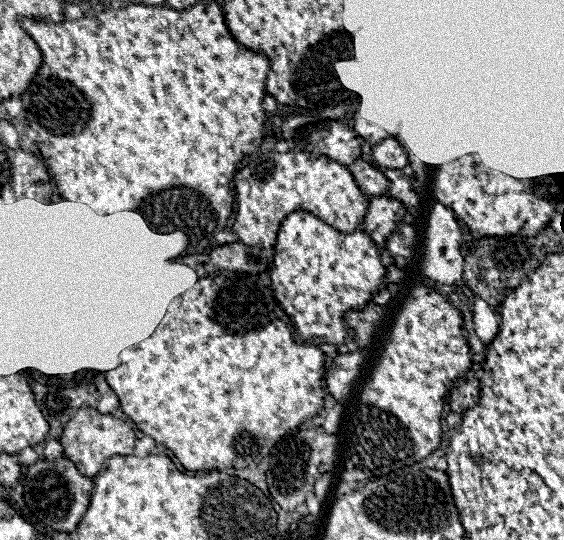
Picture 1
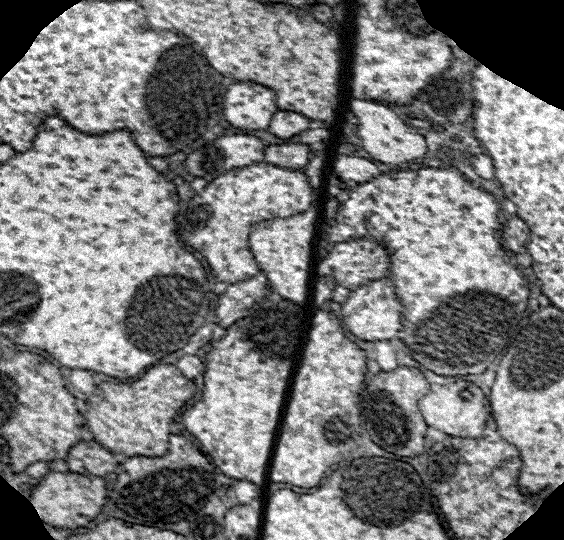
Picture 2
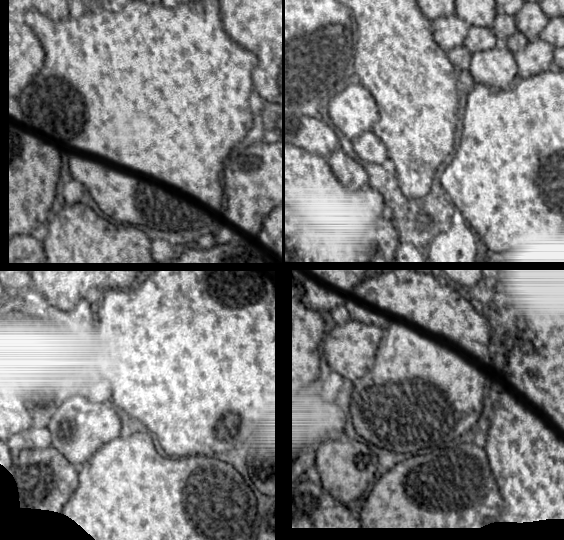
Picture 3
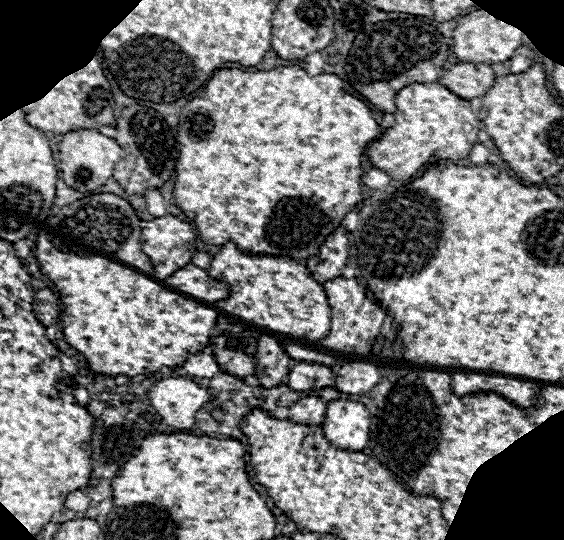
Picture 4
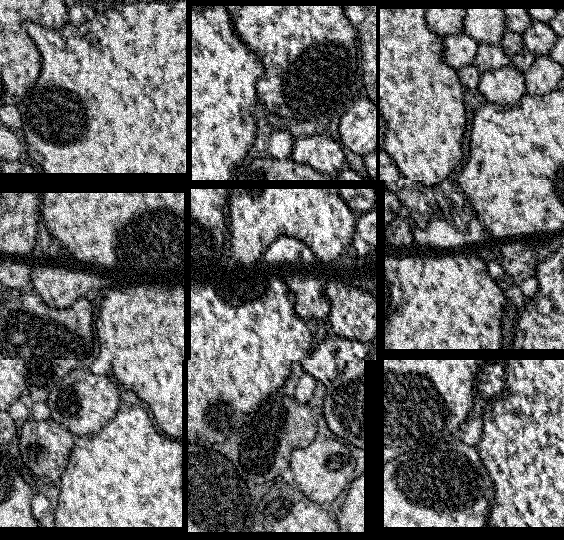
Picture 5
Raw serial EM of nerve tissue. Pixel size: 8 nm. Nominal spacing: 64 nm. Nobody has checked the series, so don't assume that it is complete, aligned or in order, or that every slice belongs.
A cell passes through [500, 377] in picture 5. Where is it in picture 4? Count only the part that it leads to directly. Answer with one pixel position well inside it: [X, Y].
[47, 308]

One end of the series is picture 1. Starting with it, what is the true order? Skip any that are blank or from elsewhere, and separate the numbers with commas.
1, 2, 3, 4, 5

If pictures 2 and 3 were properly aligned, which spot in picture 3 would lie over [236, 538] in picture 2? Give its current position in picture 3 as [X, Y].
[57, 424]

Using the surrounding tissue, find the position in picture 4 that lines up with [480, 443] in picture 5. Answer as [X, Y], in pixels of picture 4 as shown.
[11, 252]

